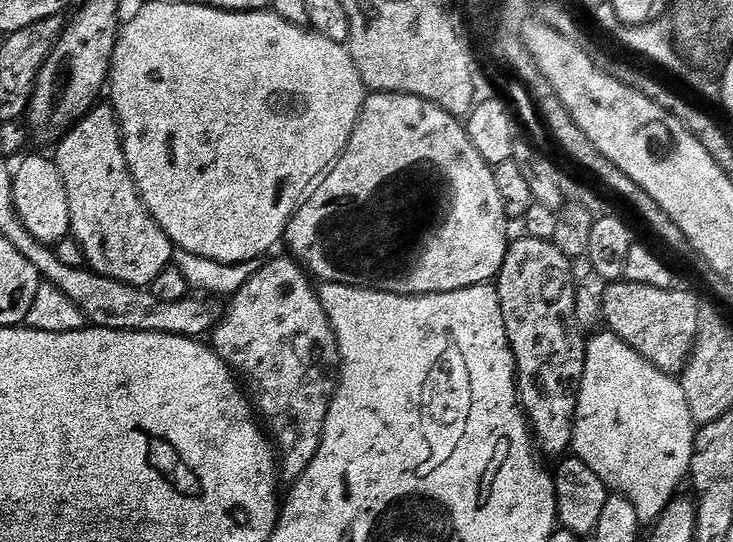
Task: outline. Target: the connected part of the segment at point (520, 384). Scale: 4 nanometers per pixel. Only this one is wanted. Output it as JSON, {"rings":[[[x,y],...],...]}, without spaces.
{"rings":[[[527,234],[521,237],[521,240],[513,239],[509,243],[506,262],[502,262],[502,270],[494,283],[502,306],[502,318],[506,322],[506,334],[510,338],[510,346],[516,359],[516,391],[520,394],[520,406],[528,418],[535,447],[545,457],[548,455],[560,458],[572,446],[578,394],[586,362],[586,336],[576,320],[578,282],[572,273],[572,264],[568,261],[567,254],[559,248],[559,243],[539,240]]]}

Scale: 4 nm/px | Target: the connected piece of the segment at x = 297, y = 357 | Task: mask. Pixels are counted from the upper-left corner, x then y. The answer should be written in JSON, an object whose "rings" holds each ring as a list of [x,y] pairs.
{"rings":[[[284,254],[281,260],[271,260],[264,262],[269,264],[261,263],[250,282],[231,297],[232,305],[223,309],[219,322],[210,333],[210,346],[246,385],[255,411],[263,417],[263,427],[278,453],[281,481],[294,482],[304,473],[306,466],[314,462],[314,454],[318,454],[326,414],[340,374],[340,347],[328,320],[328,310],[322,306],[319,291],[305,269],[288,254]]]}

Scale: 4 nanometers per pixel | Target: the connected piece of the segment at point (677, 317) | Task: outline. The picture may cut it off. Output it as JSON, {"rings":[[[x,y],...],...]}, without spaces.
{"rings":[[[614,280],[599,297],[602,320],[607,331],[613,332],[626,346],[633,348],[667,376],[679,377],[695,350],[702,311],[696,296],[689,290],[658,290],[658,286],[642,286],[629,280]]]}

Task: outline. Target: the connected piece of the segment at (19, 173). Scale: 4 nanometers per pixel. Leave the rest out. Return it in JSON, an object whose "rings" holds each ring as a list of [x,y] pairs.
{"rings":[[[25,155],[20,165],[15,165],[12,177],[14,206],[22,224],[38,238],[38,242],[53,246],[61,240],[69,239],[72,223],[70,222],[70,198],[66,194],[66,182],[58,170],[55,159],[44,156]]]}

